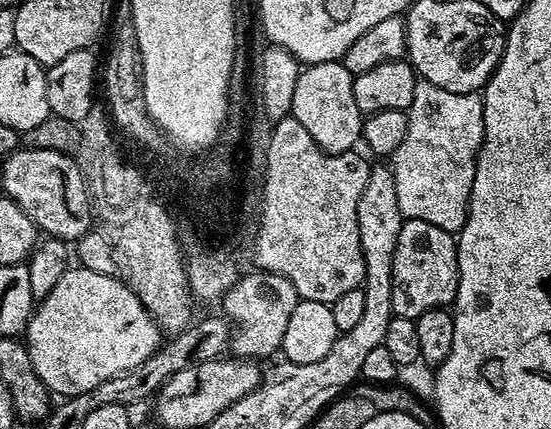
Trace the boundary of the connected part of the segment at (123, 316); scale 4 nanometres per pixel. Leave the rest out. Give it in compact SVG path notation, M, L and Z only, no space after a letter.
M75 265L64 273L57 285L53 285L45 298L38 300L27 323L25 342L37 377L41 377L52 396L66 397L97 389L101 381L109 381L109 377L117 377L117 373L125 373L133 369L133 365L141 365L141 361L160 350L161 332L154 315L122 278L93 273Z

